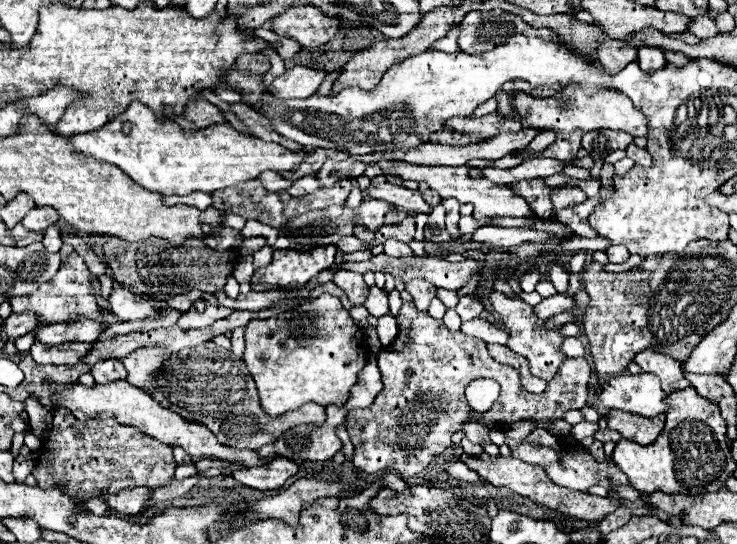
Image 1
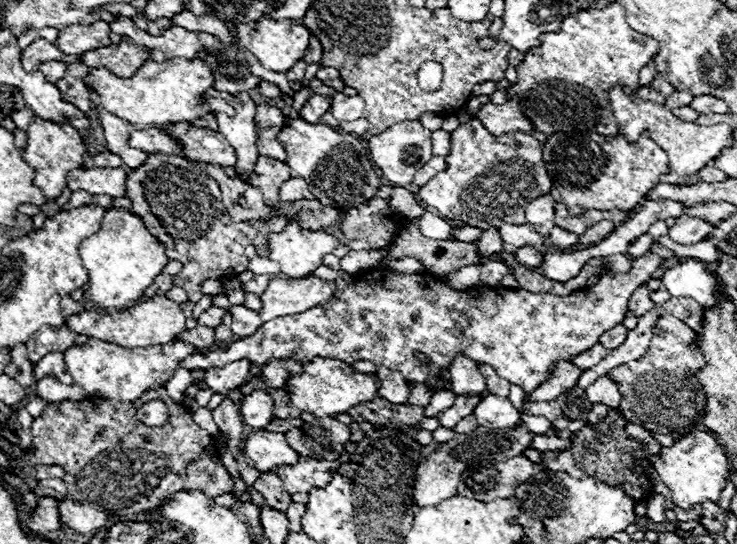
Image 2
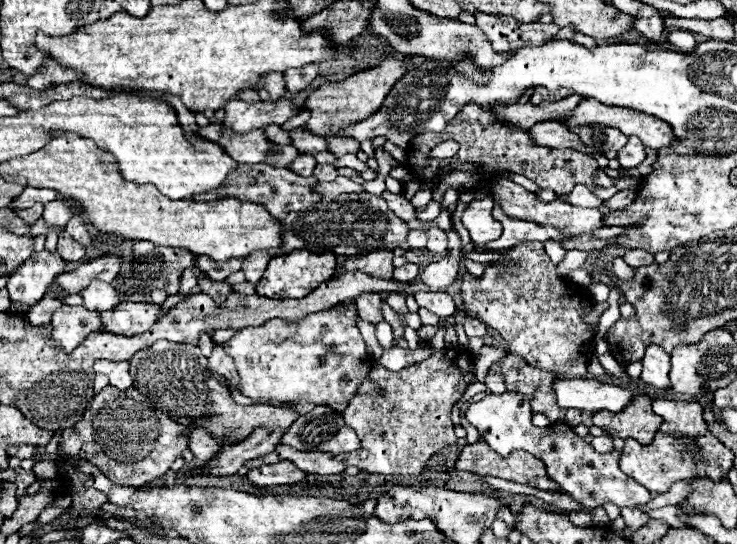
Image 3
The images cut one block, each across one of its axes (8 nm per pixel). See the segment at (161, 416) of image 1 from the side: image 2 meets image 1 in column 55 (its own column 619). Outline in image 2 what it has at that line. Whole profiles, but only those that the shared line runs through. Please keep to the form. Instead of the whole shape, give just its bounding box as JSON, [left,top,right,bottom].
[586,376,620,408]

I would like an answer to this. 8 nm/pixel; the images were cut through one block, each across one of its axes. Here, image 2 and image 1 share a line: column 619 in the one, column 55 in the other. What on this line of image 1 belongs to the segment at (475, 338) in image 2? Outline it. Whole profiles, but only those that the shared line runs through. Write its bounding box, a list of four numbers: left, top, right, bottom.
[10,252,106,324]

